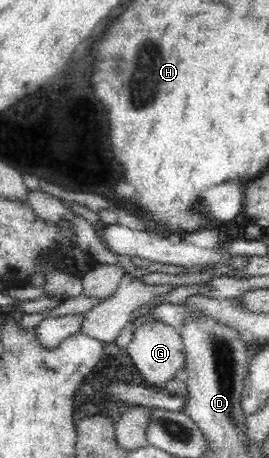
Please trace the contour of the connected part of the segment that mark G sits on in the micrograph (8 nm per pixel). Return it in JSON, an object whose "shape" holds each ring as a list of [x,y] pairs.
{"shape":[[[158,321],[144,323],[134,334],[127,352],[136,370],[154,389],[163,389],[164,385],[178,373],[185,370],[185,350],[180,331]]]}

